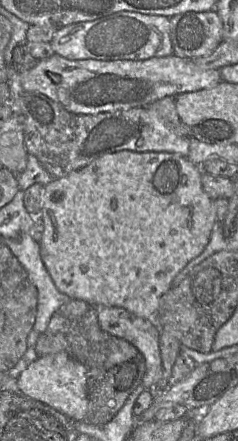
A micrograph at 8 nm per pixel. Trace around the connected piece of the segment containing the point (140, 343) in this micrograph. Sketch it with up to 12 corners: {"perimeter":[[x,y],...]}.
{"perimeter":[[94,307],[102,330],[128,341],[146,365],[162,378],[159,329],[124,308]]}

